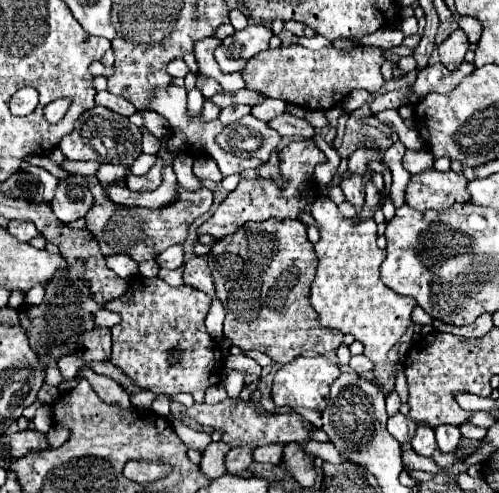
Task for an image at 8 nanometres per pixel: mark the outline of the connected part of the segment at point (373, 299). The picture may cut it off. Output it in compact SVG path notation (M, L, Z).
M327 196L319 197L314 203L312 217L320 225L320 241L314 245L318 271L312 283L310 303L320 317L320 325L352 333L364 343L364 355L370 361L380 363L412 323L410 313L416 307L416 301L394 293L382 283L380 265L386 251L376 245L376 223L372 219L362 223L342 219L338 207Z

